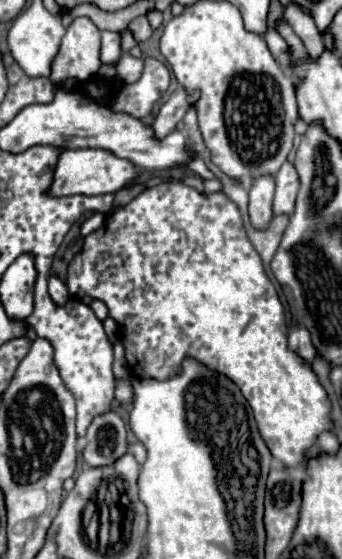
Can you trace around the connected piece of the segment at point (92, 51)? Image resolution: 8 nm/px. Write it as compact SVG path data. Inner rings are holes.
M86 16L74 18L62 38L60 52L52 64L52 82L76 78L80 82L92 78L102 65L100 61L101 32Z

